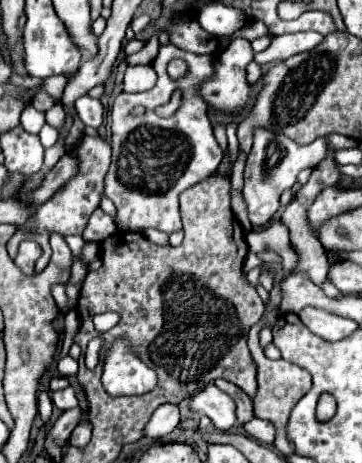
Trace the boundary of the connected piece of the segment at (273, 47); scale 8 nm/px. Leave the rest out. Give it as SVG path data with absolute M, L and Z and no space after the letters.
M296 32L296 34L282 34L282 36L274 36L272 44L264 50L254 54L254 62L256 64L268 64L274 60L286 60L298 52L310 50L314 46L318 46L322 42L322 34L318 32Z

